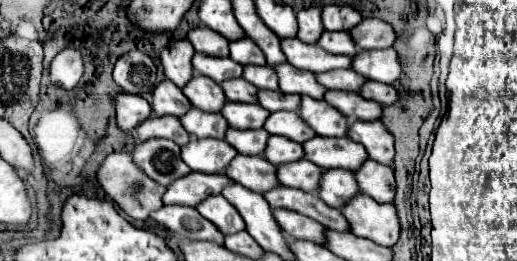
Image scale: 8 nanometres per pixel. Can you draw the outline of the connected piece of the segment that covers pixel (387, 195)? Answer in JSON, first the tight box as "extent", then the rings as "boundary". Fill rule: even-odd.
{"extent":[355,161,395,203],"boundary":[[[365,161],[359,171],[355,171],[361,193],[373,197],[377,203],[393,203],[395,199],[395,175],[393,169],[377,161]]]}

